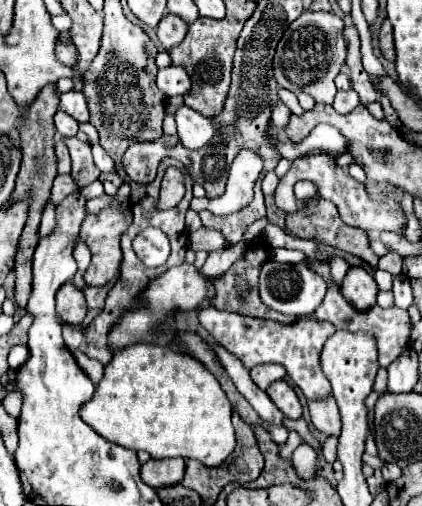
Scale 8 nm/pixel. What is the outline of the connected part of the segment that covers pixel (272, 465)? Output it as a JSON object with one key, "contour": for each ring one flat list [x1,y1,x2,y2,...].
{"contour":[[252,426,252,430,256,434,256,440,260,444,260,452,264,456,264,470,262,470,262,474,256,482,244,484,244,486,266,488,266,486,272,486,272,484,294,484,298,488,302,484,300,478,294,474,290,460,282,460,278,456,278,446,272,444,268,432,264,432,260,426]]}

